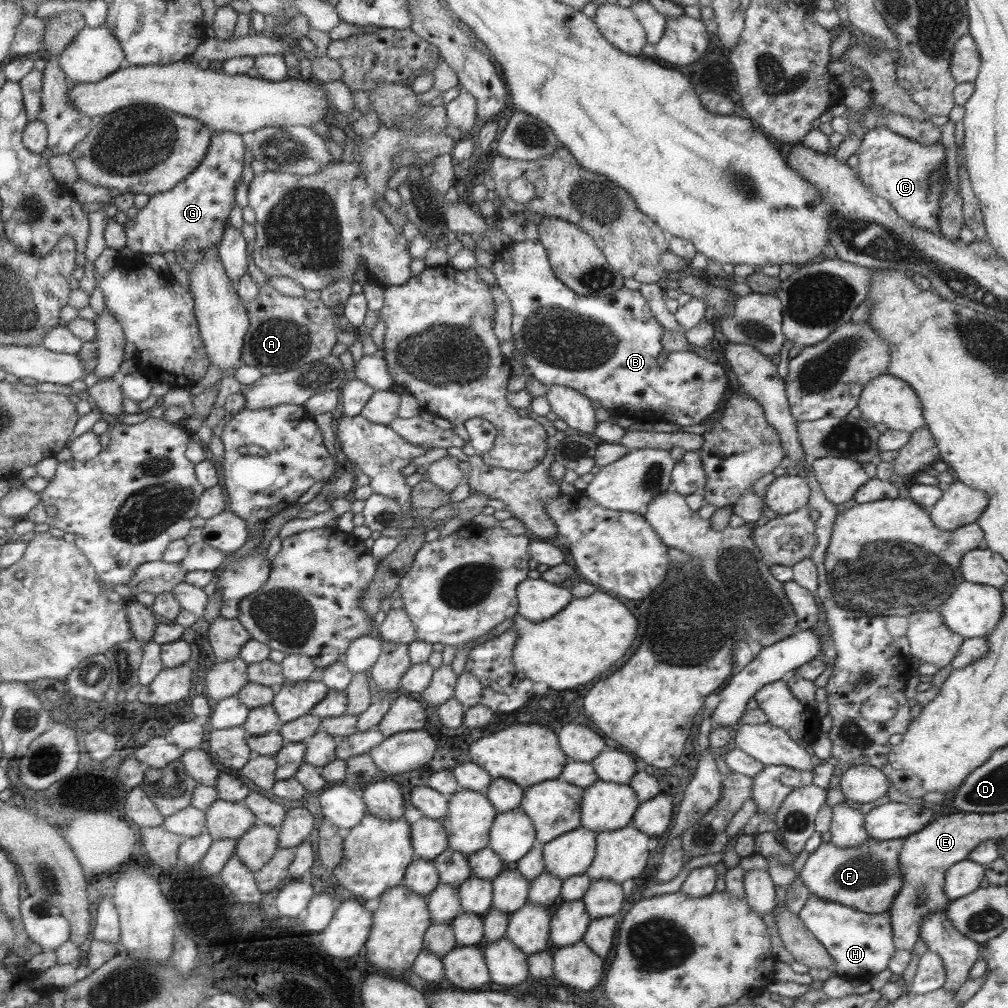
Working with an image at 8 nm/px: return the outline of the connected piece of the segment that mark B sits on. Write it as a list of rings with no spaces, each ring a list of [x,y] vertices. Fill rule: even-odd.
[[[537,240],[512,242],[495,254],[490,267],[497,287],[505,294],[511,306],[510,330],[513,345],[523,354],[523,362],[531,376],[545,386],[569,387],[601,403],[604,409],[613,409],[640,422],[669,422],[679,426],[701,424],[711,416],[725,390],[727,376],[723,366],[690,352],[675,352],[666,355],[662,364],[657,363],[661,354],[662,327],[652,316],[649,306],[638,290],[619,288],[608,296],[580,296],[568,290],[553,275],[545,247]]]

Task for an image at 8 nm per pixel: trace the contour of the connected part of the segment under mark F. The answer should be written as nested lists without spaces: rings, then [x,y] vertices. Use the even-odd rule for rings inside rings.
[[[867,838],[859,846],[839,848],[833,842],[821,843],[818,849],[809,853],[798,877],[812,896],[817,896],[828,902],[837,902],[843,906],[850,906],[865,914],[879,914],[891,908],[893,899],[901,887],[901,874],[899,870],[899,849],[903,839],[875,840]]]

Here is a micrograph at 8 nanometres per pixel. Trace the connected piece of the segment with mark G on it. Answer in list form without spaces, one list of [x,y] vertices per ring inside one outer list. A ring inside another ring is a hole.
[[[215,130],[209,138],[205,156],[199,166],[189,172],[173,188],[149,195],[148,201],[133,217],[127,217],[123,232],[126,247],[141,254],[211,248],[221,240],[228,224],[229,210],[234,205],[235,186],[243,170],[246,139],[231,131]]]

